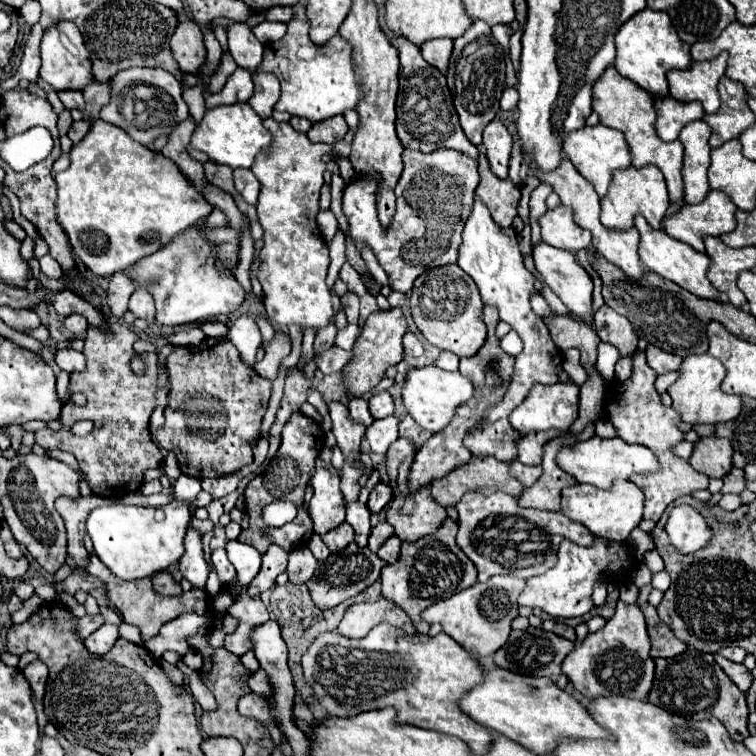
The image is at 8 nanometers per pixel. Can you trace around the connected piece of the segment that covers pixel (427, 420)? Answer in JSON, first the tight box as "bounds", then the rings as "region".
{"bounds":[403,365,473,433],"region":[[[435,365],[429,367],[421,367],[421,369],[411,369],[405,375],[405,383],[403,383],[403,405],[407,409],[407,413],[427,431],[431,433],[439,433],[441,429],[445,429],[449,425],[449,421],[455,415],[455,409],[463,403],[469,401],[473,395],[473,383],[465,377],[461,377],[461,373],[449,373],[443,371]]]}

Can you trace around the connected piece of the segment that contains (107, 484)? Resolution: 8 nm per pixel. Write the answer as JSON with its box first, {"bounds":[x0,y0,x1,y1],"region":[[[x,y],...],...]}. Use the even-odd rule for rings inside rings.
{"bounds":[35,323,163,499],"region":[[[111,323],[113,333],[101,333],[99,329],[89,329],[83,355],[87,361],[85,371],[71,375],[69,391],[83,393],[85,405],[63,405],[59,421],[63,427],[59,431],[39,429],[35,431],[35,443],[43,449],[63,449],[75,455],[79,467],[87,473],[87,483],[99,497],[123,499],[125,495],[137,493],[147,469],[161,467],[163,453],[149,433],[149,417],[155,409],[157,391],[157,353],[141,353],[145,371],[135,375],[131,361],[137,357],[133,343],[139,339],[131,329]],[[81,419],[91,419],[95,423],[87,437],[77,437],[71,433],[71,425]]]}

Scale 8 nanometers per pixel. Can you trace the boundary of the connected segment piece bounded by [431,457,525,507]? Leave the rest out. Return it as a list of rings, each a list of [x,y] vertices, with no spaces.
[[[473,457],[469,463],[457,467],[449,475],[445,475],[443,479],[435,481],[431,485],[431,495],[437,501],[437,505],[451,507],[451,505],[457,505],[457,501],[467,491],[477,491],[477,493],[483,493],[483,495],[491,495],[493,491],[501,491],[501,493],[509,493],[513,497],[519,497],[523,489],[525,487],[521,487],[521,483],[509,475],[509,465],[507,463],[497,463],[497,459],[491,459],[491,457],[483,457],[483,459]]]

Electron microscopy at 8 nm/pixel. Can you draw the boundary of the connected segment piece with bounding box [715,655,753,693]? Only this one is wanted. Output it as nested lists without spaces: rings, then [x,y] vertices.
[[[715,655],[715,661],[721,665],[721,669],[729,675],[729,679],[741,689],[741,691],[749,691],[751,683],[753,683],[753,675],[751,671],[745,667],[745,665],[737,665],[737,663],[731,663],[727,659],[723,659],[721,655]]]

